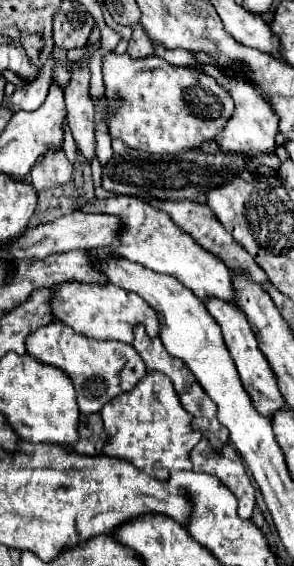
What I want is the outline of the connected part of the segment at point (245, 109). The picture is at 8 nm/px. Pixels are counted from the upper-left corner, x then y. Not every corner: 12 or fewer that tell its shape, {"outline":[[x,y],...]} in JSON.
{"outline":[[156,45],[158,57],[216,79],[234,113],[216,143],[226,153],[276,147],[278,117],[250,83],[226,77],[186,49]]}

